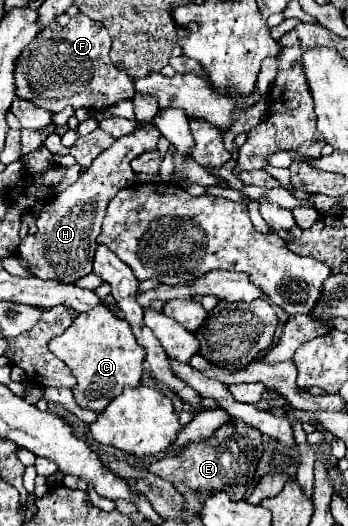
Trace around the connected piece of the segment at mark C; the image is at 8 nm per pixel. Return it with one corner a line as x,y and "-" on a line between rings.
98,305
98,309
90,309
90,313
78,315
62,335
50,341
48,347
60,361
70,367
72,375
76,377
72,393
78,407
82,409
102,413
126,385
140,385
142,361
146,357
146,351
136,343
132,327
124,319
116,319
114,315
110,315
110,309
104,305

